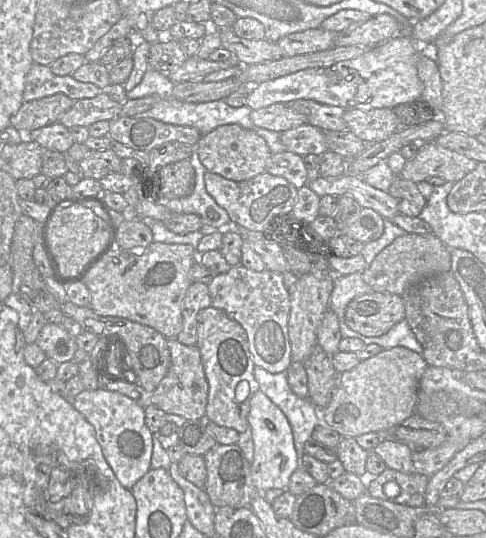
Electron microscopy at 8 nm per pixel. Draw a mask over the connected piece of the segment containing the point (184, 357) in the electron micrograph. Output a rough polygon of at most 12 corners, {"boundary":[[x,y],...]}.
{"boundary":[[167,339],[169,371],[147,402],[200,420],[209,389],[200,351]]}

